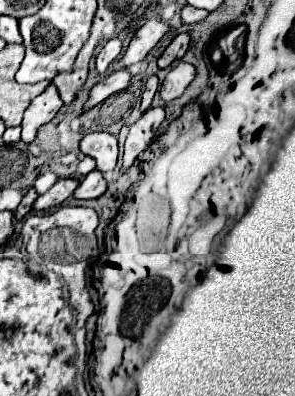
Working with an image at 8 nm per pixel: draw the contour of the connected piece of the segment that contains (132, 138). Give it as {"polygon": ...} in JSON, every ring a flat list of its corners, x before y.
{"polygon":[[151,107,141,115,141,119,135,125,131,125,129,137,125,141,125,155,123,155,123,167,121,167,123,173,127,173,131,165,137,161,137,157,153,143,153,139,157,137,155,131,163,121,165,121,163,107]]}

